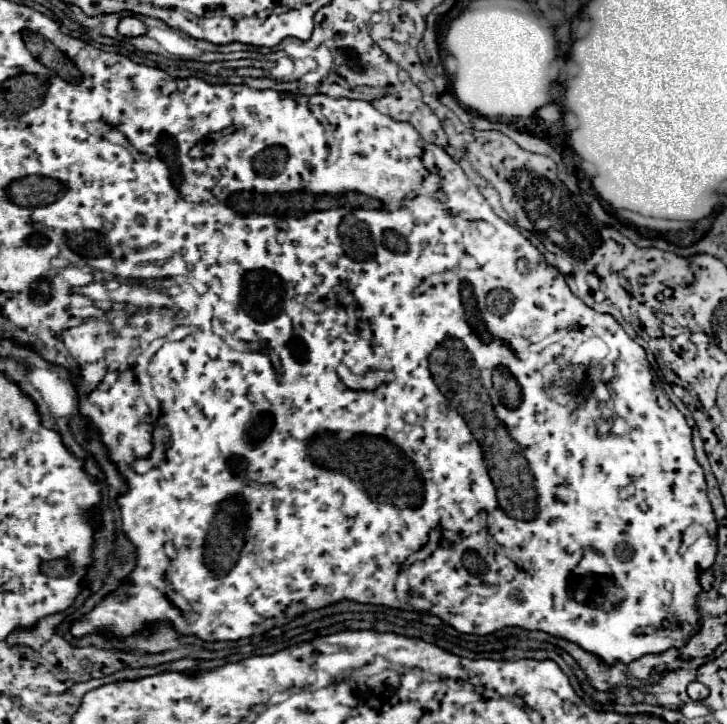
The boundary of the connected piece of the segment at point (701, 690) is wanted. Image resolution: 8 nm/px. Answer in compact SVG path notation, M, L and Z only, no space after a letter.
M692 681L692 683L688 685L688 695L690 695L690 699L694 699L694 701L702 701L702 699L708 697L708 687L702 685L700 681Z

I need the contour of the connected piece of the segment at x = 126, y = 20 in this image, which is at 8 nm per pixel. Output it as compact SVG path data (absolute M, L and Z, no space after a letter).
M128 15L128 17L122 17L122 19L120 19L118 31L120 31L124 37L138 37L138 35L146 35L146 25L144 25L138 17Z

